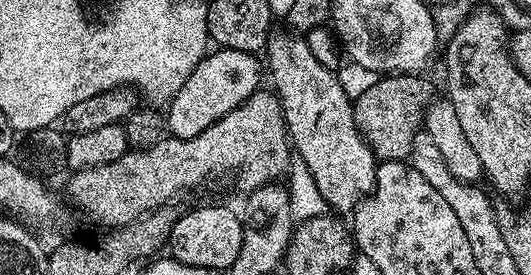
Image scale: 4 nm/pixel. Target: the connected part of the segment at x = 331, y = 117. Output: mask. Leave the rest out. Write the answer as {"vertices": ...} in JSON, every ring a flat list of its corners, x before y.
{"vertices":[[274,32,263,50,267,77,273,80,272,92,281,101,290,142,299,159,311,171,319,191,323,191,323,199,327,199,330,210,352,211,373,192,379,162,355,127,351,93,349,97,348,91,337,78,338,74,323,67,311,55,311,48,304,36,289,36,293,37]]}

